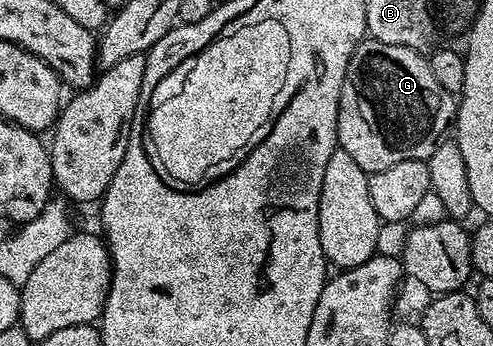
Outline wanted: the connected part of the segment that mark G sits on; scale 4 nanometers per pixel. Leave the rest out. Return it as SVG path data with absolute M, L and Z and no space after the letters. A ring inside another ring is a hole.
M366 38L357 47L355 54L351 54L351 62L343 78L337 111L337 142L368 173L387 170L387 166L396 166L398 162L427 161L446 135L444 132L448 128L450 131L457 106L454 93L439 86L439 81L431 74L428 59L422 53L407 46L387 46L387 42Z

